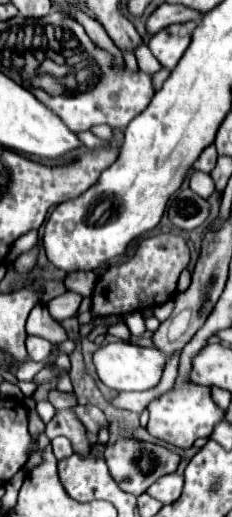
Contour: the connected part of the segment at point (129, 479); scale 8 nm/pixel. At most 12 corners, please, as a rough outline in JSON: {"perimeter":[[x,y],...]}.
{"perimeter":[[118,436],[104,446],[116,484],[140,496],[176,472],[180,456]]}

